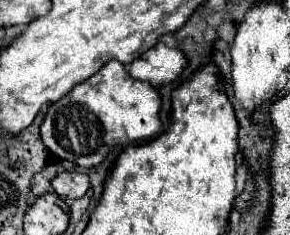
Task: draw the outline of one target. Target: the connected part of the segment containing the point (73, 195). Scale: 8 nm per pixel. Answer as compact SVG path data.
M59 173L53 181L53 191L65 201L65 203L71 203L75 199L81 199L85 197L85 193L89 191L89 177L83 175L83 173Z

